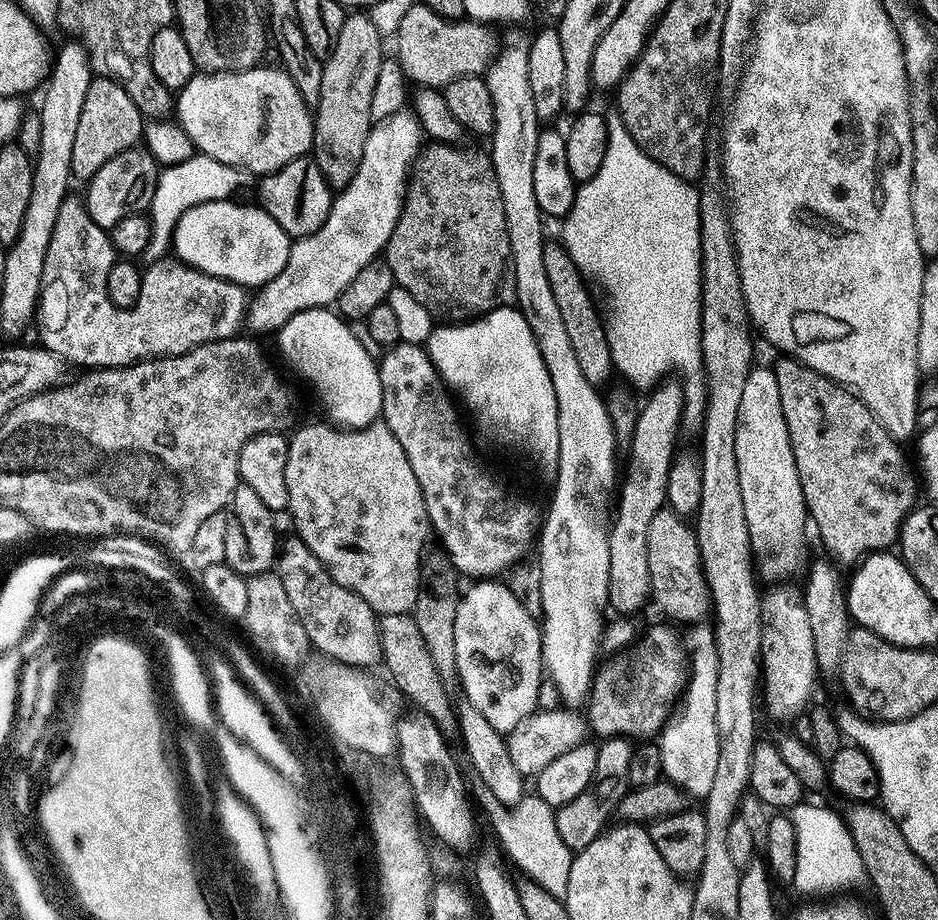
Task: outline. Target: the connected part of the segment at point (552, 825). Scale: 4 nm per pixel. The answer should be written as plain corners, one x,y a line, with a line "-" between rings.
476,773
469,775
468,790
473,801
476,804
480,803
488,816
505,857
510,862
512,860
517,868
524,872
523,875
527,879
542,886
546,894
552,894
554,898
563,900
566,886
570,886
570,866
574,853
570,850
570,846
566,846
566,842
562,842
562,838
558,838
553,808
542,802
542,798
535,794
526,794
514,806
503,807

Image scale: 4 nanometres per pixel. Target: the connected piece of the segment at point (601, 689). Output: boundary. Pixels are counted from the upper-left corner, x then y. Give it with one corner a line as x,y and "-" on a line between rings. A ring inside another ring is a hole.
652,624
626,648
613,651
604,665
595,669
592,690
586,701
589,729
600,738
622,736
633,742
659,737
681,699
688,682
686,644
672,628

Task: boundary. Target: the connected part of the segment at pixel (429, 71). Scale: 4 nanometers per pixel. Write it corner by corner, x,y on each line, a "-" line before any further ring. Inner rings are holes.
416,2
407,10
394,35
400,69
413,85
439,90
454,82
454,78
487,73
498,52
496,40
488,28
491,27
487,23
471,18
447,20
422,2

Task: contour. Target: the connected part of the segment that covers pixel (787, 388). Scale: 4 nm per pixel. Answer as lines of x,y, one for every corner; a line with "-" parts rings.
780,358
774,364
778,378
778,398
782,402
782,418
786,418
786,430
802,482
804,505
808,508
811,523
820,531
827,559
837,566
859,565
865,556
873,552
891,549
900,539
900,528
909,512
917,507
918,476
913,465
908,465
899,443
886,434
874,414
860,401
855,392
836,384
830,378
810,370
800,360

